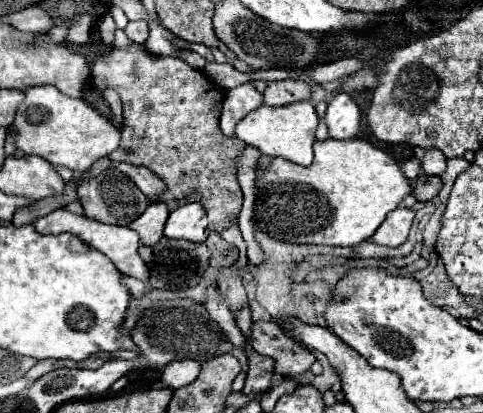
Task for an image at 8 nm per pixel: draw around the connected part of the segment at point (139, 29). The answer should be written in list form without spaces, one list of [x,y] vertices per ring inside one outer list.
[[[130,21],[128,25],[126,25],[126,35],[134,41],[134,43],[140,43],[140,45],[144,45],[146,43],[146,39],[148,39],[148,23],[146,21]]]

